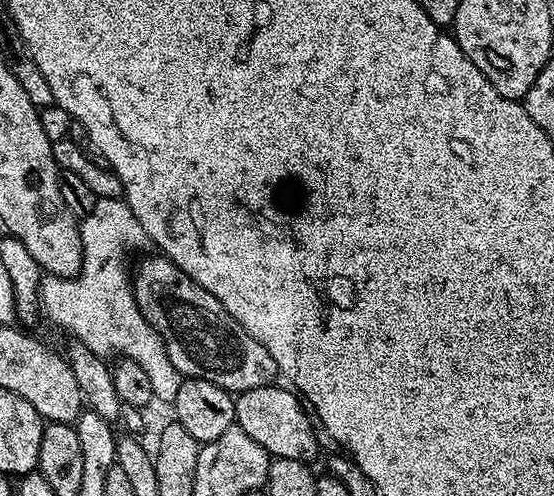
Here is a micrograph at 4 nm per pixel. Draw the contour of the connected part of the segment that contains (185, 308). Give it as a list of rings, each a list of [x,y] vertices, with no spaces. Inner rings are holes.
[[[157,256],[148,258],[139,267],[138,273],[136,269],[132,277],[132,284],[136,303],[142,314],[148,319],[148,323],[160,335],[160,339],[168,351],[168,359],[172,359],[172,367],[176,367],[176,371],[182,374],[183,378],[203,377],[216,383],[216,387],[224,387],[231,395],[252,391],[252,387],[275,384],[279,372],[276,367],[276,359],[272,359],[272,355],[268,355],[268,347],[264,347],[259,341],[252,339],[252,335],[248,335],[248,331],[244,331],[244,327],[240,327],[240,323],[236,323],[236,319],[232,319],[232,315],[228,315],[228,311],[224,311],[224,307],[220,303],[220,299],[216,299],[216,295],[204,291],[204,287],[200,287],[200,283],[196,283],[182,270],[177,269],[169,257]]]

